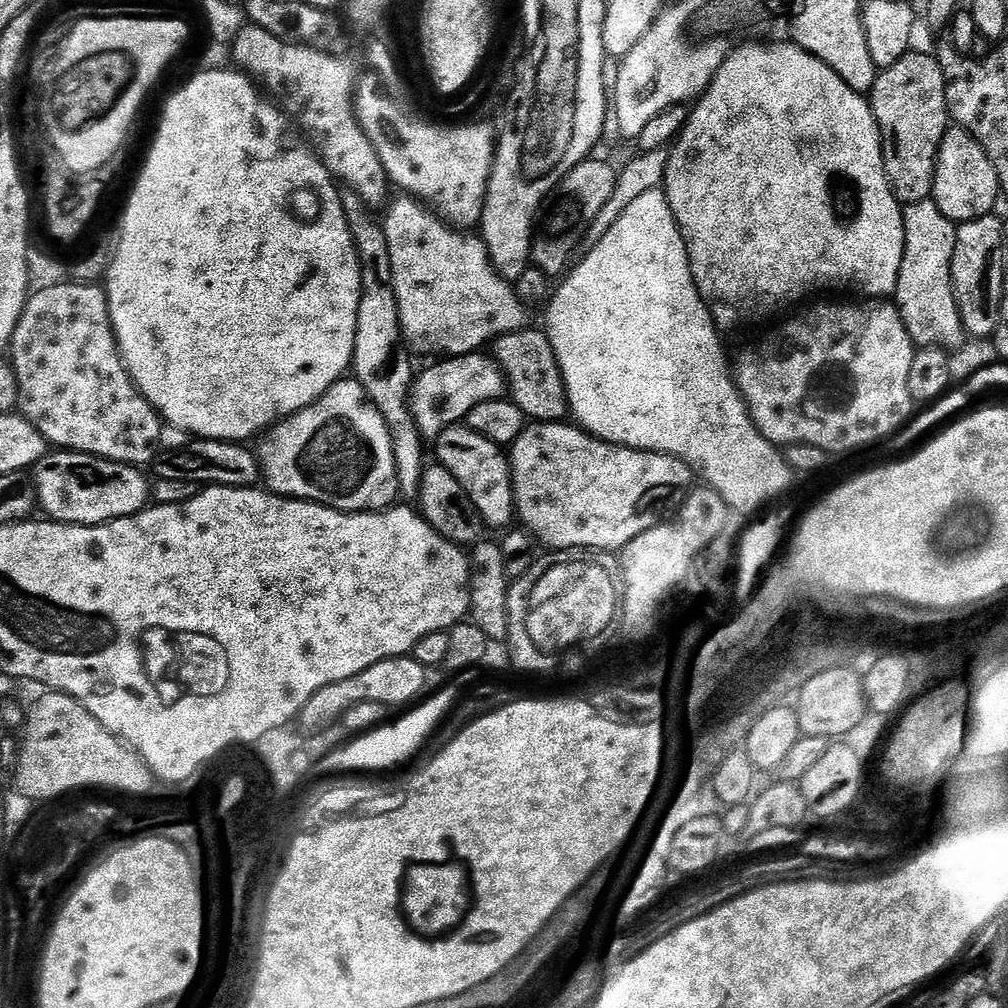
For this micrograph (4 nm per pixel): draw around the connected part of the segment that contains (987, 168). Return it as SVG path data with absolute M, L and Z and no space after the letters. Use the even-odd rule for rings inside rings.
M949 127L936 155L931 199L936 201L938 210L942 210L946 218L950 218L953 224L959 226L983 216L993 215L997 211L996 199L1001 199L1001 196L998 174L990 158L986 158L980 143L966 130Z

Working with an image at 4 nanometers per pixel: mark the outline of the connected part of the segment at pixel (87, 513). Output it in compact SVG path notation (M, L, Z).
M52 450L36 463L34 475L34 496L44 507L43 515L61 524L109 524L112 520L121 520L127 516L136 516L150 504L150 480L143 476L139 467L131 464L119 464L113 460L103 460L101 456L91 456L85 452Z

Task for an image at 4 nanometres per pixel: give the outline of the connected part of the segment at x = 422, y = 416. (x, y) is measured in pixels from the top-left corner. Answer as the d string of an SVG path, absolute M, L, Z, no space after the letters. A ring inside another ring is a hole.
M479 351L468 353L467 356L448 356L441 364L436 364L433 368L428 368L424 373L417 375L412 382L410 393L410 407L412 417L416 420L416 425L420 428L421 436L425 438L435 438L444 432L445 429L459 425L482 402L491 400L502 400L506 396L506 381L504 372L491 355L480 356Z

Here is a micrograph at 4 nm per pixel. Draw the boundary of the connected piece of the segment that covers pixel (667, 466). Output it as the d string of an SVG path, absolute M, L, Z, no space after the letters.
M529 423L511 444L510 481L515 515L520 515L521 522L542 543L556 548L552 550L623 550L638 534L661 523L663 512L694 480L694 473L673 456L607 444L569 424Z

